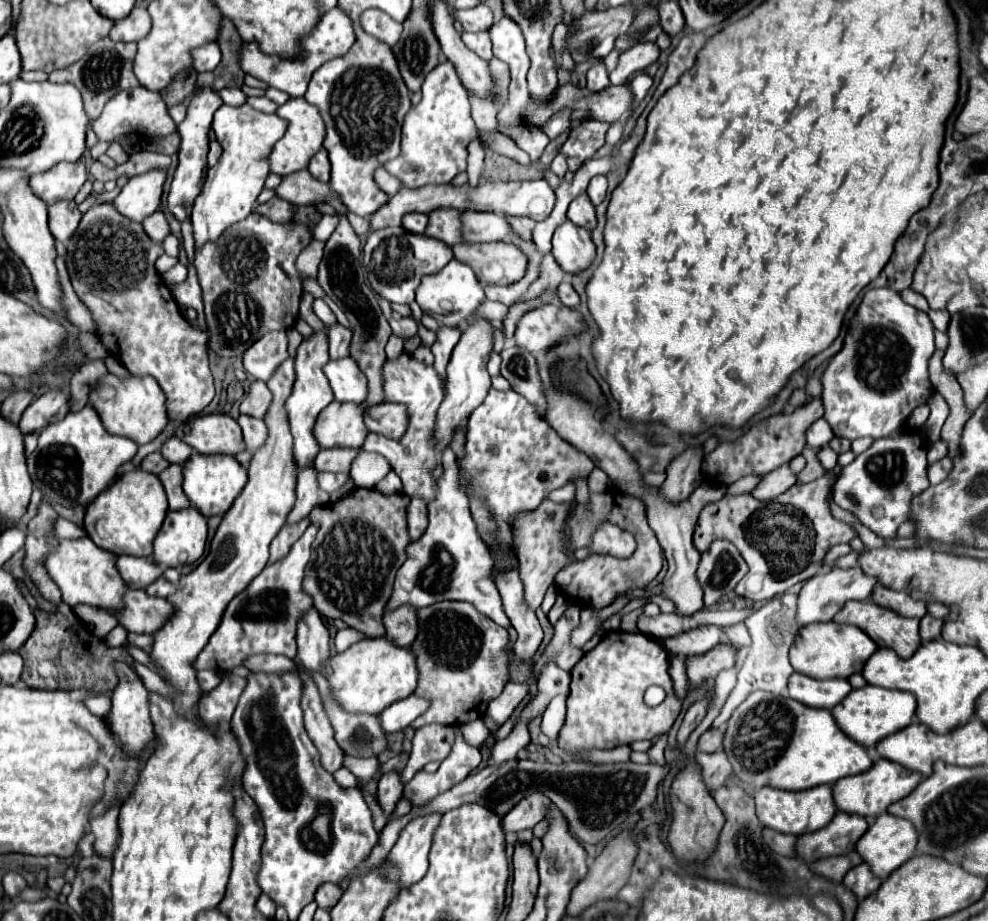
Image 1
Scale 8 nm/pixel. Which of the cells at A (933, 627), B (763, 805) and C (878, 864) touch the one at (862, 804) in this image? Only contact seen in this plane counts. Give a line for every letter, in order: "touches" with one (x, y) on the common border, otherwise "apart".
A: apart
B: touches (833, 798)
C: touches (877, 815)

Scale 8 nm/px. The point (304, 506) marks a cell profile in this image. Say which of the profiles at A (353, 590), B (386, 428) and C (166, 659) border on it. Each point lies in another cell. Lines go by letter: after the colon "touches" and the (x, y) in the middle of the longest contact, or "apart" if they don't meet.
A: touches (311, 510)
B: apart
C: touches (294, 498)

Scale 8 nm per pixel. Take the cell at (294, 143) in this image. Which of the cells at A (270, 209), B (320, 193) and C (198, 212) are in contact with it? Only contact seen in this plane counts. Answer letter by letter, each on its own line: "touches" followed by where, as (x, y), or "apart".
A: apart
B: touches (294, 172)
C: touches (277, 141)

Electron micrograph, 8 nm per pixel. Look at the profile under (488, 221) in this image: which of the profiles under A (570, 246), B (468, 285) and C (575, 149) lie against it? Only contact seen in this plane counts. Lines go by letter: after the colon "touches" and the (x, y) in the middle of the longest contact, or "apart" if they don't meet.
A: apart
B: apart
C: apart

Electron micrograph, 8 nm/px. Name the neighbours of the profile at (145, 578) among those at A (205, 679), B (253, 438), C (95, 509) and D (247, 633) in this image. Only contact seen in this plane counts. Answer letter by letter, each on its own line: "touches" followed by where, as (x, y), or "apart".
A: apart
B: apart
C: touches (134, 556)
D: apart

